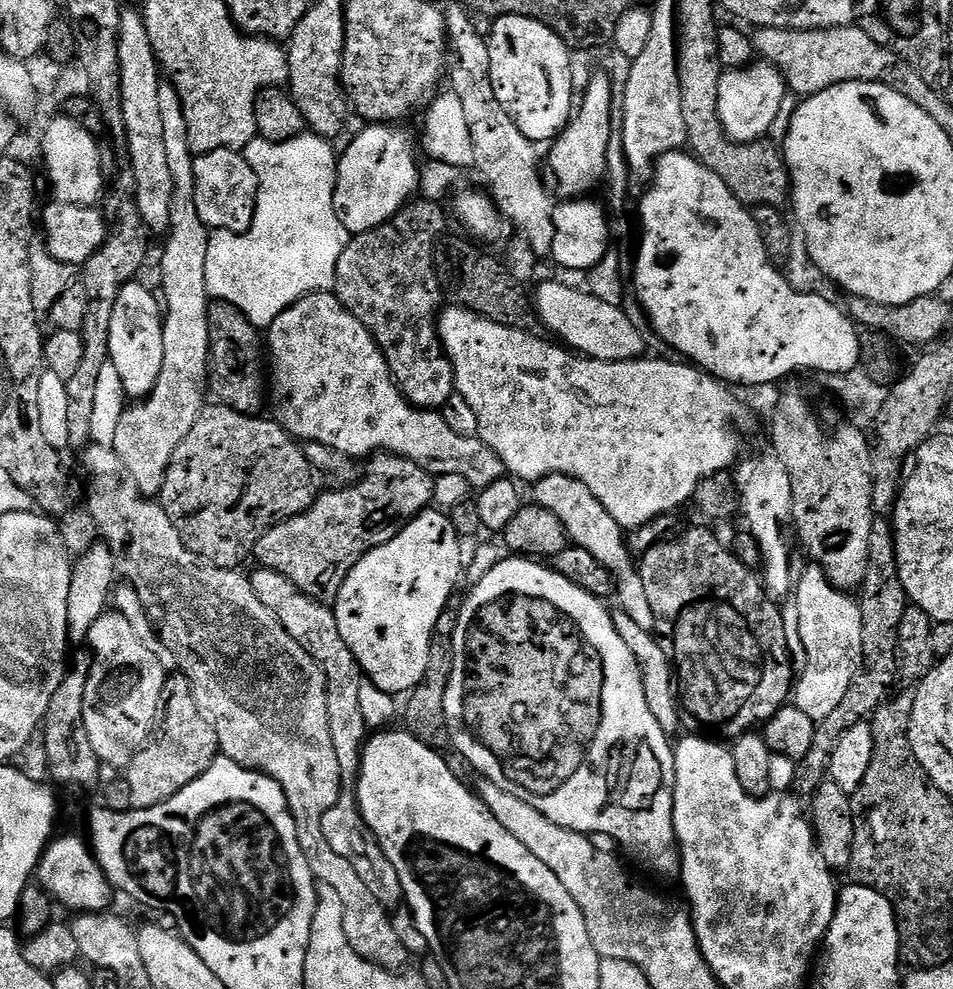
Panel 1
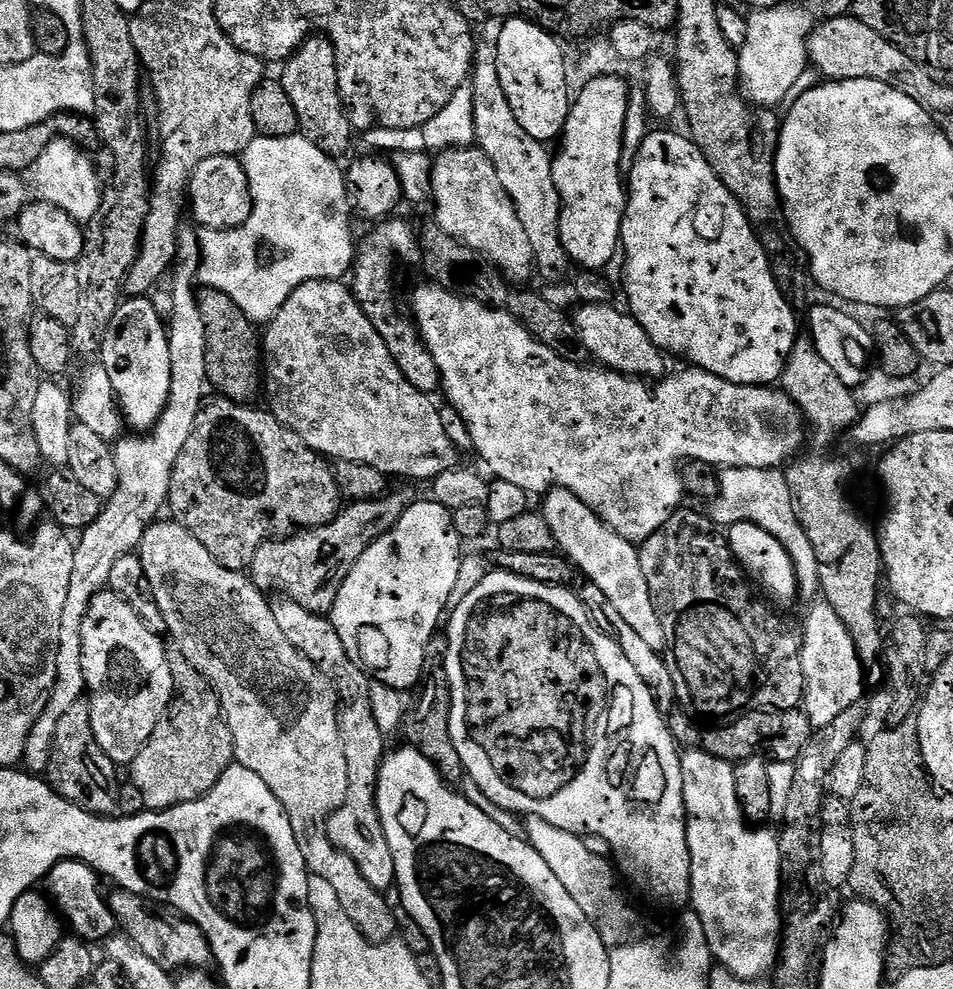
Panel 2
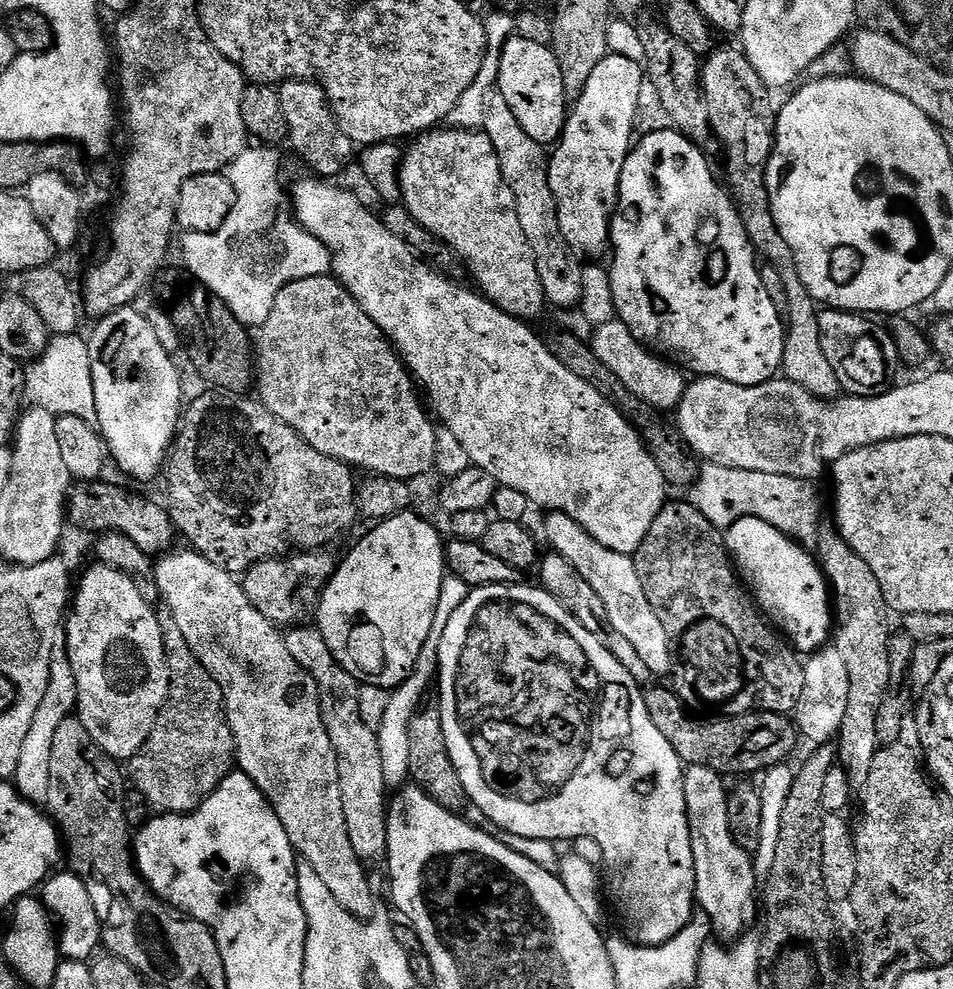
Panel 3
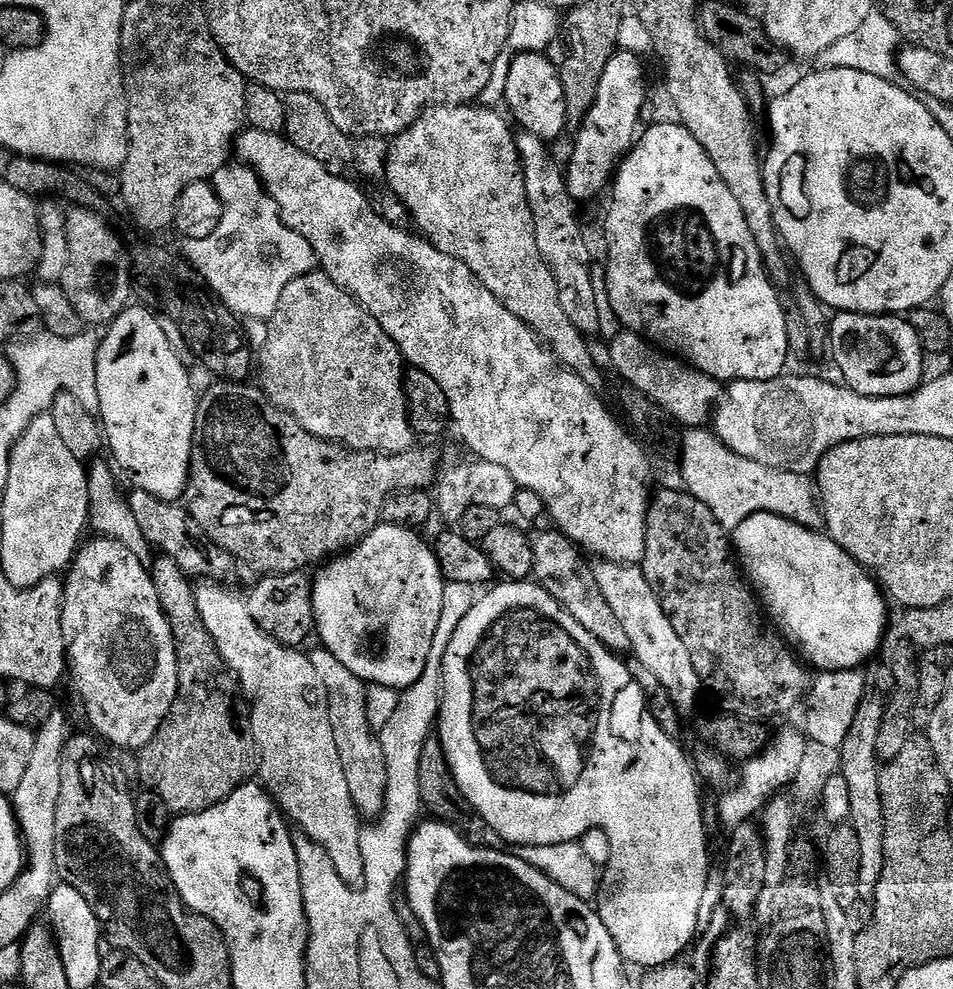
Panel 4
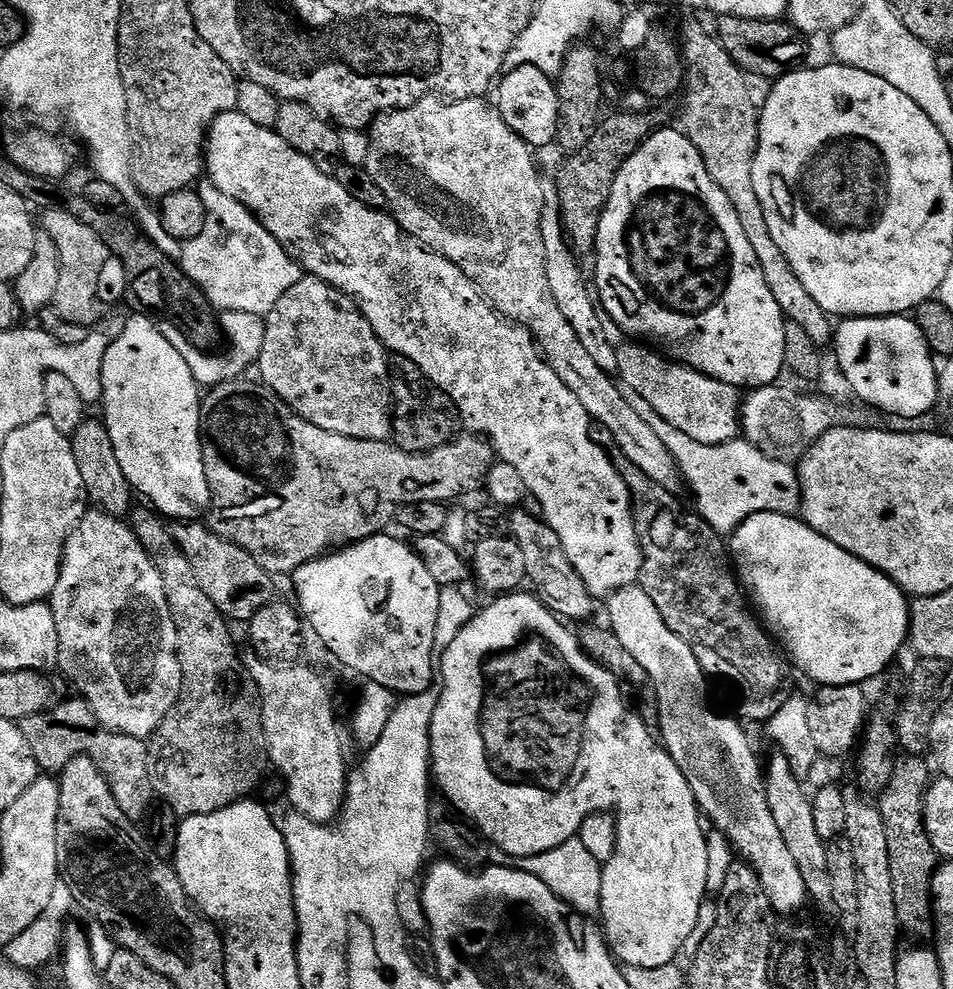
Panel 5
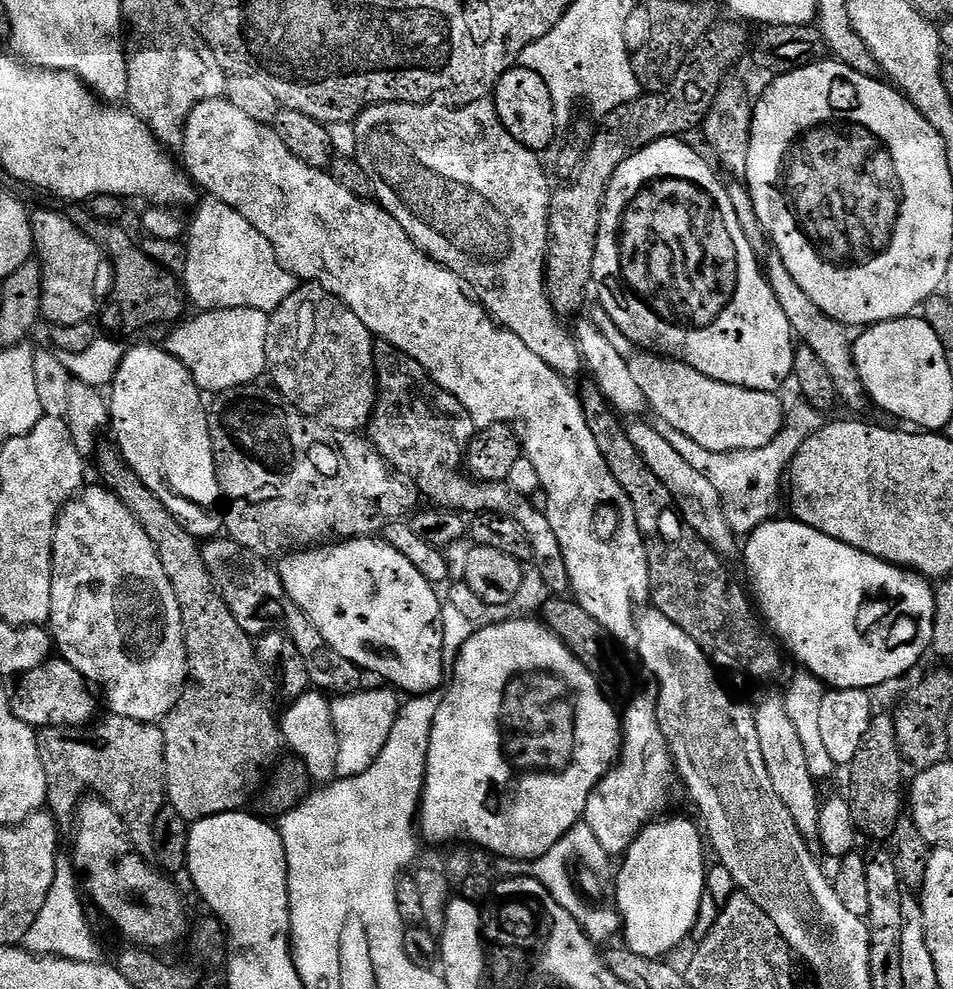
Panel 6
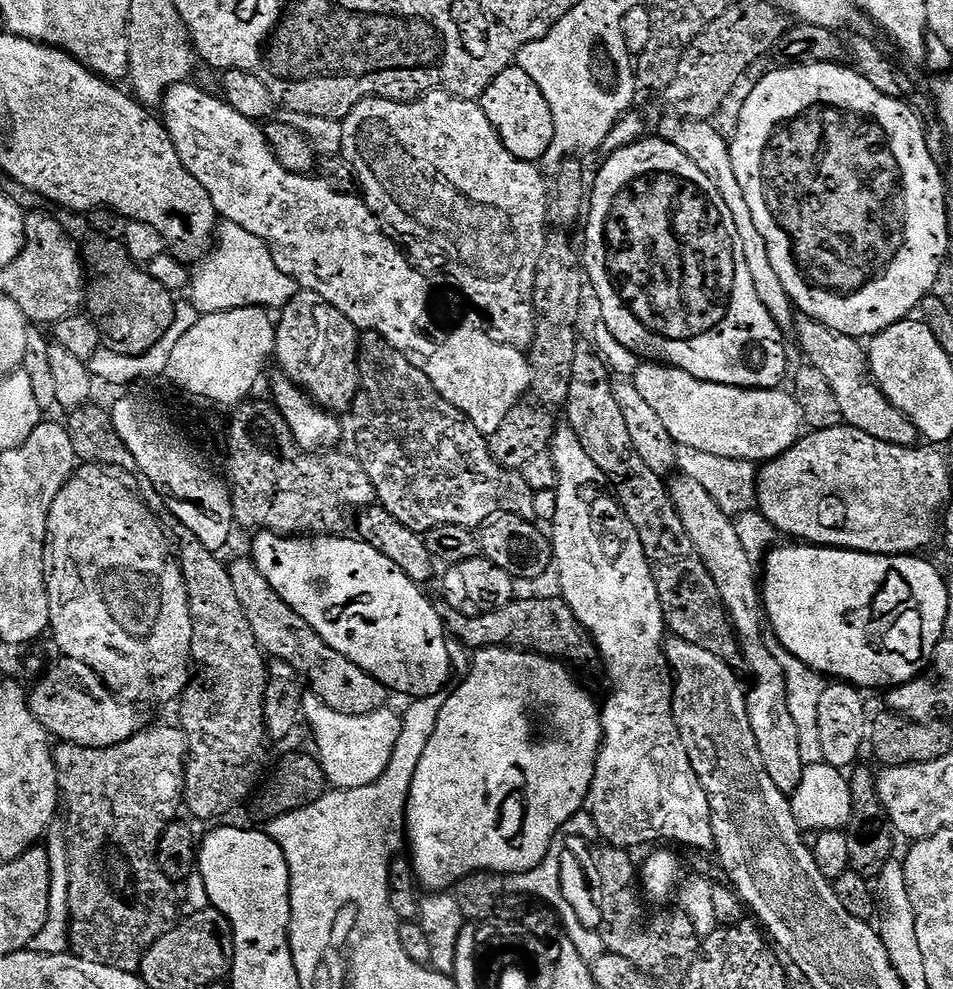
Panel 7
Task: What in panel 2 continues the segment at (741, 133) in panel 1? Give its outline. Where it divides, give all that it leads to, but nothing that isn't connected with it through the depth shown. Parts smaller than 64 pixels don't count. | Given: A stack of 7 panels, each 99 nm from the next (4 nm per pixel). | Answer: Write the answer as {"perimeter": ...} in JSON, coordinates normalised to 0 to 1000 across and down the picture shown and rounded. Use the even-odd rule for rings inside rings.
{"perimeter":[[[821,2],[814,8],[799,8],[785,16],[783,42],[774,50],[776,84],[782,98],[792,108],[810,111],[823,105],[829,87],[850,68],[848,37],[858,18],[839,4]]]}

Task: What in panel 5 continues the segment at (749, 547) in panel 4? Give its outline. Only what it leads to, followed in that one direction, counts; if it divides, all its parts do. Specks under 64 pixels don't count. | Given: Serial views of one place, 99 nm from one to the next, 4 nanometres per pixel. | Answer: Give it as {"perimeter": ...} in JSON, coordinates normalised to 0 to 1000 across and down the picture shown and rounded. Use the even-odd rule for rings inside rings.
{"perimeter":[[[802,518],[783,524],[783,526],[774,532],[772,538],[766,542],[766,562],[770,567],[771,577],[774,579],[780,594],[787,597],[787,599],[789,595],[790,600],[788,599],[788,602],[791,604],[792,614],[795,616],[801,630],[805,632],[807,636],[812,637],[812,639],[814,635],[815,640],[813,639],[813,642],[816,644],[817,650],[825,656],[830,670],[834,672],[836,676],[839,674],[842,678],[848,679],[850,687],[857,688],[857,693],[872,694],[875,696],[884,694],[885,692],[906,693],[908,691],[907,688],[915,688],[918,684],[925,683],[927,679],[935,673],[936,666],[938,666],[948,655],[951,655],[951,652],[954,650],[958,622],[954,604],[949,598],[945,597],[933,582],[922,578],[917,572],[905,568],[896,560],[884,556],[884,552],[871,548],[871,544],[858,540],[849,530],[845,530],[843,525],[836,524],[834,521]]]}

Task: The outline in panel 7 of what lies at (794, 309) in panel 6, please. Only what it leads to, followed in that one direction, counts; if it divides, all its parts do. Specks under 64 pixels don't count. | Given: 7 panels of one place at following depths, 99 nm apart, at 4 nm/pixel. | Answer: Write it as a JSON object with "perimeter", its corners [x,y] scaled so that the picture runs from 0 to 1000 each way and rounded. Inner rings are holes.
{"perimeter":[[[845,319],[836,323],[833,336],[839,339],[839,348],[848,359],[847,367],[863,374],[863,378],[871,382],[871,390],[879,402],[879,411],[884,411],[886,428],[900,435],[909,435],[909,439],[913,439],[915,443],[935,449],[955,453],[962,448],[963,438],[959,427],[936,410],[930,398],[925,398],[915,380],[915,369],[911,366],[908,349],[902,349],[906,347],[899,341],[876,336],[871,330]]]}

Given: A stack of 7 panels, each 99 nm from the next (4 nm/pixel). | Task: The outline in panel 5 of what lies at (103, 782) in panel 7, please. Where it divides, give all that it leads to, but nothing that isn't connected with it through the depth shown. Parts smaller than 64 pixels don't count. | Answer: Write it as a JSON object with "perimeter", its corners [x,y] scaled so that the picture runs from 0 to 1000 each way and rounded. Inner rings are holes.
{"perimeter":[[[86,706],[79,707],[68,712],[60,711],[49,720],[20,729],[27,750],[31,750],[31,758],[36,758],[43,782],[66,782],[69,774],[80,764],[93,764],[111,787],[120,807],[124,807],[124,815],[128,815],[132,827],[141,831],[150,830],[162,812],[156,753],[140,744],[118,740],[106,734],[105,727],[97,721],[92,711]]]}

